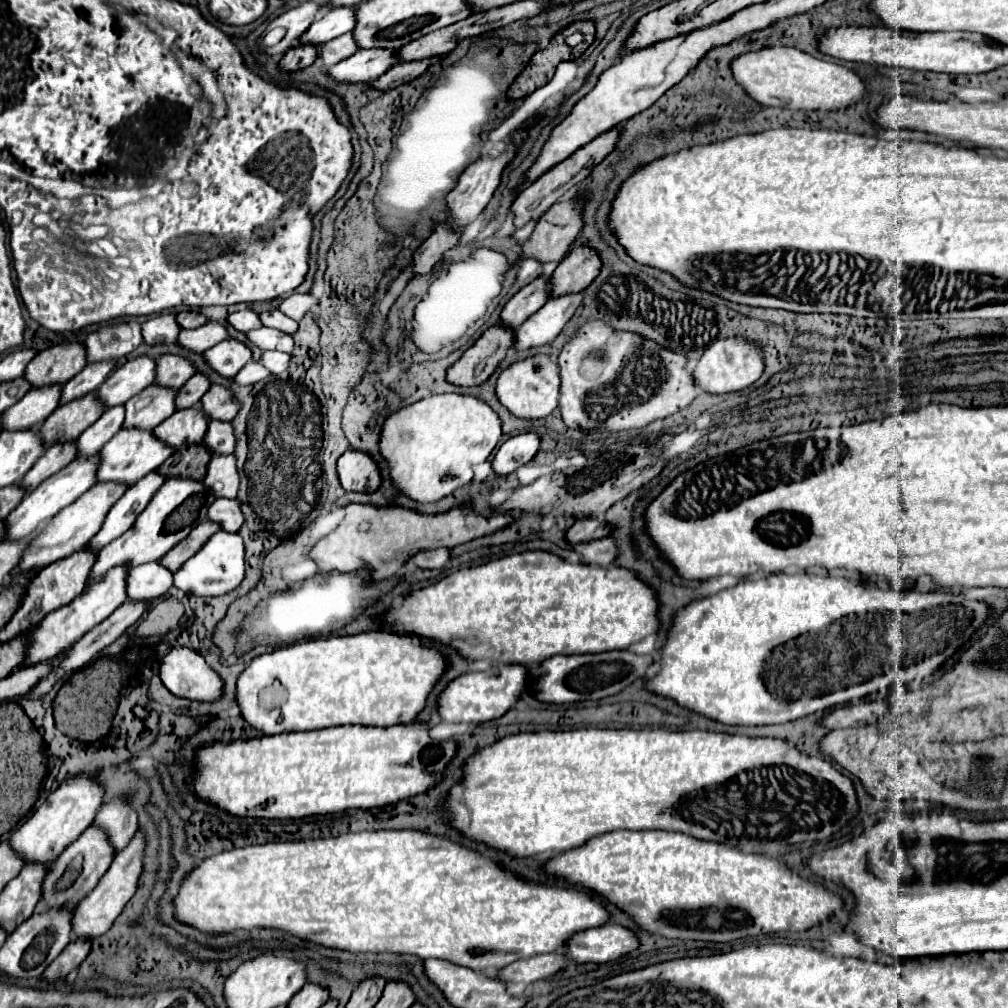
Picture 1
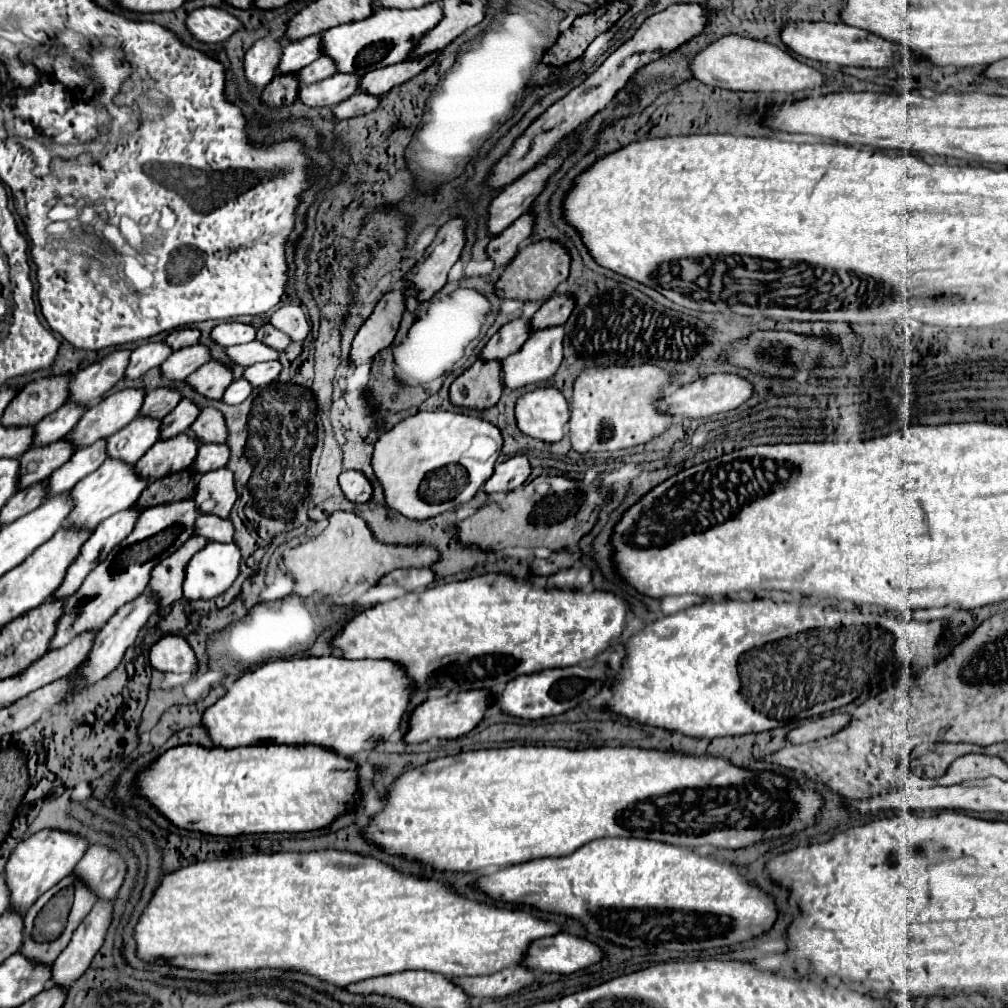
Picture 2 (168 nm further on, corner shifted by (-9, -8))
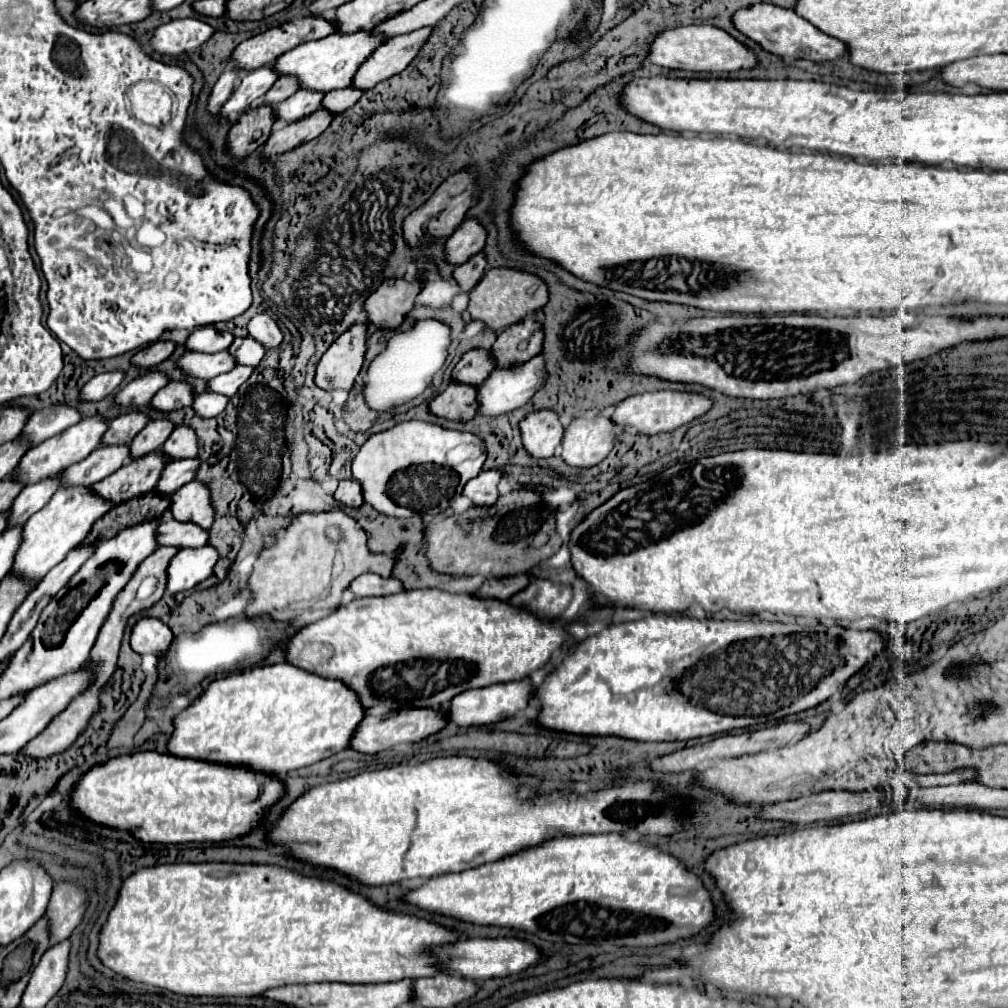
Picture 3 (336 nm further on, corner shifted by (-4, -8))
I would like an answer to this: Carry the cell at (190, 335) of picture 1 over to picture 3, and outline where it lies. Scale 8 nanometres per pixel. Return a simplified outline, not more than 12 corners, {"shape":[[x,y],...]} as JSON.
{"shape":[[156,368],[134,378],[116,394],[128,408],[146,408],[168,384]]}

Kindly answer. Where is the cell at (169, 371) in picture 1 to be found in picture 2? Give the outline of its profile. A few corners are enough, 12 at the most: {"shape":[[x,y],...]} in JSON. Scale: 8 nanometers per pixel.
{"shape":[[171,388],[145,396],[139,416],[165,418],[181,400]]}

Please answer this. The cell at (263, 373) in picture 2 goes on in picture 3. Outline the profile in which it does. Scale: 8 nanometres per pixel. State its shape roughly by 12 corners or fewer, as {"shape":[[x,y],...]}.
{"shape":[[252,366],[212,378],[208,390],[232,398],[252,376]]}

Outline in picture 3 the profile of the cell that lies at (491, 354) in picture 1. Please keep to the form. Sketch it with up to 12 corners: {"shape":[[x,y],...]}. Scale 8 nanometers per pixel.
{"shape":[[450,382],[430,402],[448,420],[478,412],[476,386]]}

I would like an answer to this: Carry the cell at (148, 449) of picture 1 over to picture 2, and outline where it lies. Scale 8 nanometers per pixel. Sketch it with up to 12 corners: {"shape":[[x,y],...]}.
{"shape":[[107,458],[69,496],[71,530],[131,508],[147,480]]}

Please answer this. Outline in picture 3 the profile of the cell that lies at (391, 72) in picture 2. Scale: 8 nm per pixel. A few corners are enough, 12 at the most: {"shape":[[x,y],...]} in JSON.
{"shape":[[354,86],[332,90],[322,106],[340,114],[352,108],[364,90]]}

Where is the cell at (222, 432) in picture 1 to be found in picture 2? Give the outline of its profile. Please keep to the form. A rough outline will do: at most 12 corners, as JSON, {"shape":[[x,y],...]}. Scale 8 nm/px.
{"shape":[[203,444],[193,460],[197,476],[223,468],[227,444]]}

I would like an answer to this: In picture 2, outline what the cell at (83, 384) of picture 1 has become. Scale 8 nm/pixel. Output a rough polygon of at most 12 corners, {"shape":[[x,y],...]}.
{"shape":[[73,402],[41,420],[33,446],[61,440],[73,430],[83,408]]}

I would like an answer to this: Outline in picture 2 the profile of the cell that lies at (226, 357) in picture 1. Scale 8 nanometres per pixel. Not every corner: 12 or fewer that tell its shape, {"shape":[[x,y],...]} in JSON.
{"shape":[[209,360],[185,382],[219,400],[231,384],[231,368]]}

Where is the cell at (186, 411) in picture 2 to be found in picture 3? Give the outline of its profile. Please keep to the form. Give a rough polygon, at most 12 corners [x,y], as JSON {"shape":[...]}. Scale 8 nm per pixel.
{"shape":[[152,420],[134,440],[132,456],[162,448],[176,428],[170,420]]}

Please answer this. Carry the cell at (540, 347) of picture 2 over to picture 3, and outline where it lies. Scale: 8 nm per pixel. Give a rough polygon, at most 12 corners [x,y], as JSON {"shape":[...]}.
{"shape":[[544,354],[494,368],[478,390],[488,416],[524,406],[548,380]]}

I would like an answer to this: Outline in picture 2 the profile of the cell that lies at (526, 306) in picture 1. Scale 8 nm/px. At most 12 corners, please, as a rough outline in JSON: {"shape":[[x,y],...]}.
{"shape":[[523,320],[505,324],[479,358],[505,360],[531,336]]}

